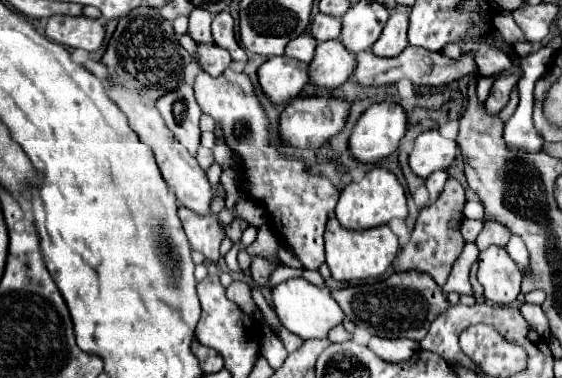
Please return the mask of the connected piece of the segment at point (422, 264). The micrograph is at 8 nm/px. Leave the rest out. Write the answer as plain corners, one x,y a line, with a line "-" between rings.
448,177
446,187
438,195
436,203
420,209
418,219
416,219
414,229
412,229
412,235
410,235
410,241
398,251
398,265
396,265
398,273
414,269
414,271
428,273
440,287
446,283
454,261
458,259
458,255
462,253
462,249
466,245
466,241
460,235
460,229
450,227
450,221
454,221
454,219
462,221
464,219
464,215
462,215
464,203
466,203
466,199
464,199
462,185
454,177

